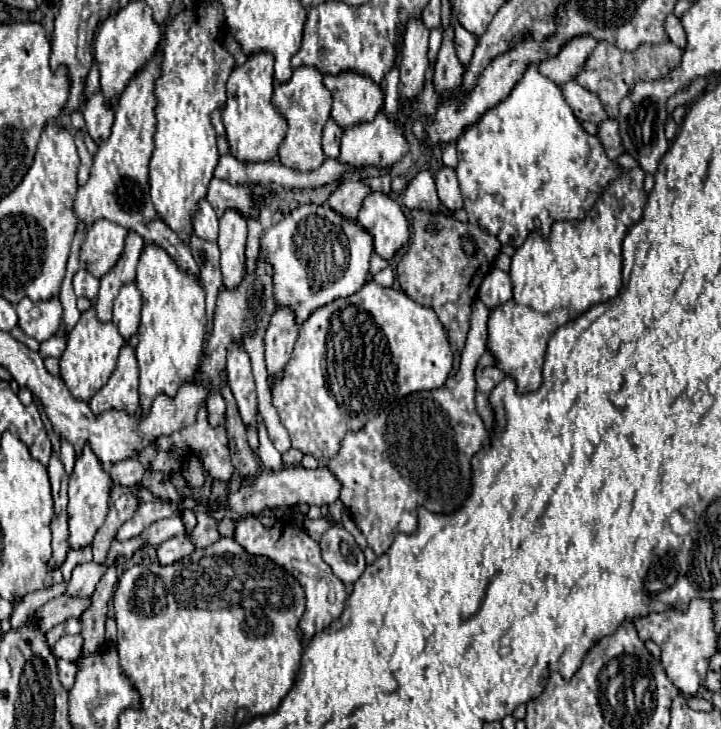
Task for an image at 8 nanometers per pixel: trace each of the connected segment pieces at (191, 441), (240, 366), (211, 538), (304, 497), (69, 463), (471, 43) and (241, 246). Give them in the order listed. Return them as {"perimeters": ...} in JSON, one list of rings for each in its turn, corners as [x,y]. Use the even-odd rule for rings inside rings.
{"perimeters":[[[[201,408],[197,414],[197,422],[193,426],[187,426],[173,436],[163,436],[155,440],[163,450],[171,450],[171,446],[177,446],[181,456],[195,454],[201,458],[205,470],[217,478],[217,480],[229,480],[233,476],[233,464],[231,464],[231,452],[227,446],[227,434],[225,426],[211,428],[207,422],[207,408]]],[[[237,344],[229,346],[227,354],[227,372],[229,372],[229,386],[235,394],[239,414],[249,428],[257,428],[257,392],[255,392],[255,382],[251,374],[251,362],[247,352],[239,348]]],[[[192,510],[197,518],[197,526],[189,532],[189,536],[197,548],[207,548],[221,538],[217,524],[215,524],[215,518],[211,518],[209,514],[199,514],[198,511]]],[[[287,466],[281,472],[263,472],[255,476],[255,480],[241,486],[239,492],[229,494],[227,508],[235,510],[243,516],[259,516],[265,508],[285,508],[295,504],[309,504],[309,506],[331,506],[339,500],[339,480],[327,466],[319,466],[315,470],[305,470],[303,466]]],[[[63,440],[63,442],[61,442],[61,462],[63,462],[63,466],[65,466],[67,474],[71,474],[71,472],[73,472],[75,458],[77,458],[77,454],[75,454],[73,444],[69,444],[67,440]]],[[[451,12],[451,24],[453,24],[453,30],[455,30],[455,38],[453,38],[453,44],[455,44],[455,52],[457,52],[457,58],[461,60],[461,64],[469,64],[471,58],[473,58],[473,50],[477,46],[477,38],[467,32],[457,20],[455,20],[455,14]]],[[[229,208],[219,218],[219,240],[217,240],[221,248],[223,284],[227,288],[235,288],[243,280],[245,240],[247,240],[247,220],[241,212]]]]}

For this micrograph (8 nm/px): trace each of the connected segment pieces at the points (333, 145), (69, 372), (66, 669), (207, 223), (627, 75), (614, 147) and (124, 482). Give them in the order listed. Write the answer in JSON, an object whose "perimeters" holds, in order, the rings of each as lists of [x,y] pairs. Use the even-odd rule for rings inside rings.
{"perimeters":[[[[327,120],[325,130],[323,130],[323,152],[329,158],[337,158],[339,156],[339,144],[343,138],[343,128],[339,128],[339,124],[335,124],[335,120]]],[[[93,306],[81,314],[79,322],[69,332],[67,346],[65,346],[63,356],[59,360],[61,362],[61,380],[65,382],[65,386],[71,390],[71,394],[75,398],[89,402],[91,396],[107,384],[111,372],[115,370],[117,356],[119,356],[119,350],[121,350],[123,344],[125,344],[125,340],[117,332],[115,324],[113,322],[103,324],[95,316],[95,308]]],[[[57,660],[57,670],[59,670],[59,680],[61,684],[69,690],[75,682],[75,672],[77,672],[77,666],[73,662],[67,662],[67,660]]],[[[199,200],[193,220],[193,234],[203,240],[217,240],[217,214],[211,204],[207,204],[207,200]]],[[[599,42],[585,68],[579,72],[577,82],[599,94],[609,118],[615,118],[619,116],[619,100],[623,100],[623,96],[627,96],[627,92],[631,92],[631,88],[639,80],[661,80],[663,76],[667,76],[667,72],[671,72],[671,68],[675,68],[675,64],[679,64],[679,56],[683,56],[683,50],[675,48],[675,44],[671,42],[643,44],[635,52],[621,52],[609,42]]],[[[617,120],[601,122],[597,136],[601,138],[603,148],[611,160],[615,160],[623,154],[623,144],[619,144],[619,122]]],[[[121,460],[119,464],[113,464],[109,474],[113,484],[117,486],[131,486],[143,478],[143,464],[139,460]]]]}

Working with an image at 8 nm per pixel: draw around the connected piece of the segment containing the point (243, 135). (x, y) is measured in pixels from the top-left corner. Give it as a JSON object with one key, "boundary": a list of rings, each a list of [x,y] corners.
{"boundary":[[[257,52],[247,58],[245,64],[237,66],[227,82],[227,104],[223,108],[223,124],[227,128],[227,138],[231,154],[239,160],[257,162],[271,160],[279,144],[285,138],[287,122],[277,112],[271,102],[273,96],[273,56],[269,52]]]}

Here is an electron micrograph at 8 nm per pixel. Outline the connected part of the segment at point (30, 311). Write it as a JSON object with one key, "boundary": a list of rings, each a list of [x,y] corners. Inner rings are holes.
{"boundary":[[[23,298],[17,304],[17,316],[19,316],[19,326],[23,332],[37,342],[43,342],[57,334],[63,322],[63,308],[59,298],[43,300],[41,306],[37,306],[31,298]]]}

